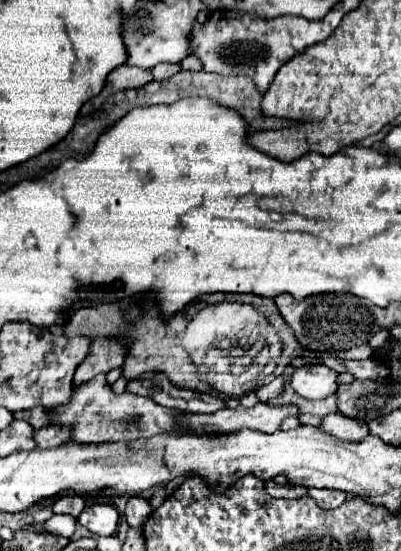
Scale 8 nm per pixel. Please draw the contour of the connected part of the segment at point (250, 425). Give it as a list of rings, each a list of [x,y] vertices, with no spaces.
[[[256,403],[254,407],[224,407],[212,415],[198,415],[190,413],[180,423],[196,433],[228,433],[240,429],[254,429],[262,433],[278,431],[280,423],[286,417],[300,417],[298,405],[270,405],[270,403]]]

